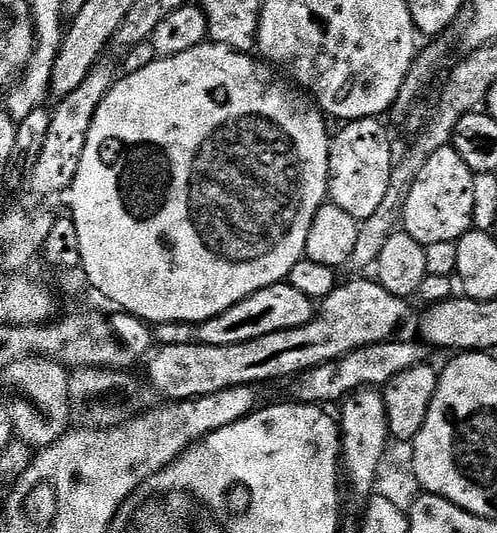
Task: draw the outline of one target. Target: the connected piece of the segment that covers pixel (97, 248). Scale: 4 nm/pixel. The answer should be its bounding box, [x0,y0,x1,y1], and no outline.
[68,43,332,323]

